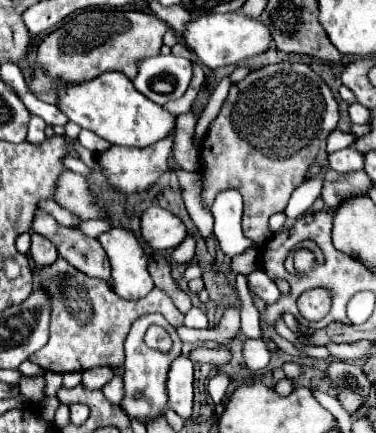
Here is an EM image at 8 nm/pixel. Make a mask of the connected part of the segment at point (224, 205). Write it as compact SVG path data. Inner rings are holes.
M222 191L212 203L214 213L214 235L220 243L220 249L228 257L236 257L246 249L256 247L254 241L244 237L240 227L242 217L242 197L236 191Z

